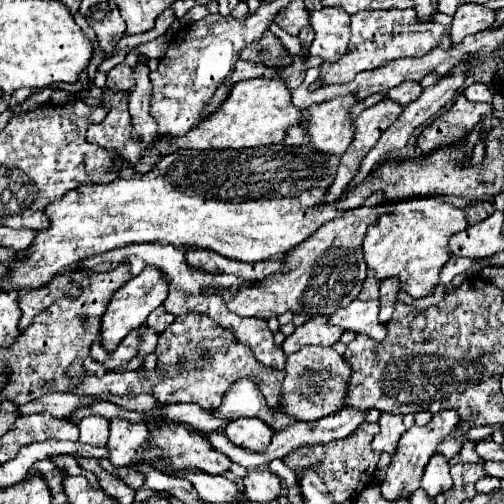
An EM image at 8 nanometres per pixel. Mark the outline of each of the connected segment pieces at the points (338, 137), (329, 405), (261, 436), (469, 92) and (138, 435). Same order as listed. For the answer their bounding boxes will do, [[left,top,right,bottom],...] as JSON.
[[307,94,357,156],[283,346,351,422],[225,418,273,452],[463,84,491,104],[109,420,147,468]]

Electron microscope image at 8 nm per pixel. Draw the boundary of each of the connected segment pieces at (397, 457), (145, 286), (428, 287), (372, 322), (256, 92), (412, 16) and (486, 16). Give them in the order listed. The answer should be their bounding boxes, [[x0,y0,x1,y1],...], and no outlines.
[[381,410,459,500],[101,266,167,350],[363,198,465,298],[327,300,385,342],[115,78,301,178],[319,8,449,86],[451,4,495,44]]

